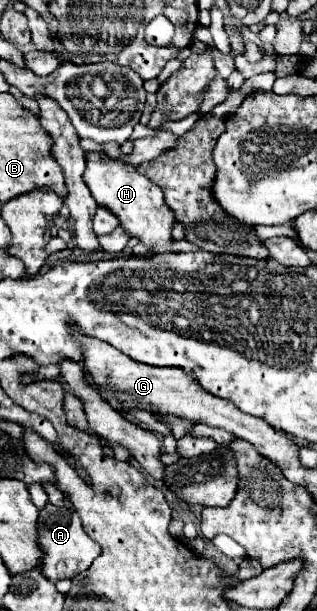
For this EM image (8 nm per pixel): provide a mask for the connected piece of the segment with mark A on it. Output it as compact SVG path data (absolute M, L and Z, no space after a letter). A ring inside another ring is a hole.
M45 504L39 512L39 524L37 524L37 542L43 550L43 562L41 562L41 572L45 578L51 582L57 582L61 578L73 578L87 570L95 556L99 554L99 546L85 534L79 516L67 508L67 506L53 506Z

